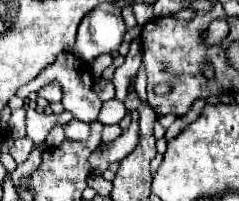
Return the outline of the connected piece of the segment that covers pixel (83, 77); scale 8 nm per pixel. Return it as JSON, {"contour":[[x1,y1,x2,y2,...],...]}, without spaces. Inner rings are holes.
{"contour":[[64,51,64,53,60,53,58,57,56,57,56,61,52,63,52,65,48,65,34,81,30,81,28,85,24,85,22,89,18,89,18,97,22,97,22,99,28,99,30,97,30,93,36,93,36,91,40,91,44,85,48,85,50,81,58,81,60,83,60,87,62,87,62,93,64,93,64,109,66,111,70,111,76,119,80,119,80,121,84,121,84,123,92,123,92,121,96,121,96,117,98,117,98,113,100,113,100,105,102,105,102,101,98,99,98,95,94,93,94,89,92,89,92,85,94,85,94,81,92,81,92,75,90,75,90,69,88,69,88,65,82,61,82,59,78,59,78,57,74,57,74,53,70,53,70,51]]}

